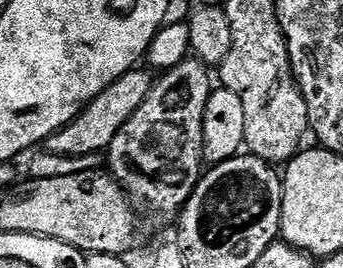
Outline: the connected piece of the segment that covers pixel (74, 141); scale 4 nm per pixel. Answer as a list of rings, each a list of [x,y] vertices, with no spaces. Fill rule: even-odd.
[[[139,70],[126,71],[117,81],[113,81],[113,85],[109,85],[96,99],[86,104],[75,120],[66,123],[57,133],[47,138],[46,150],[57,155],[67,155],[70,158],[106,152],[108,144],[113,141],[118,130],[133,117],[133,113],[136,113],[149,97],[153,84],[153,76],[150,75],[152,72]]]

